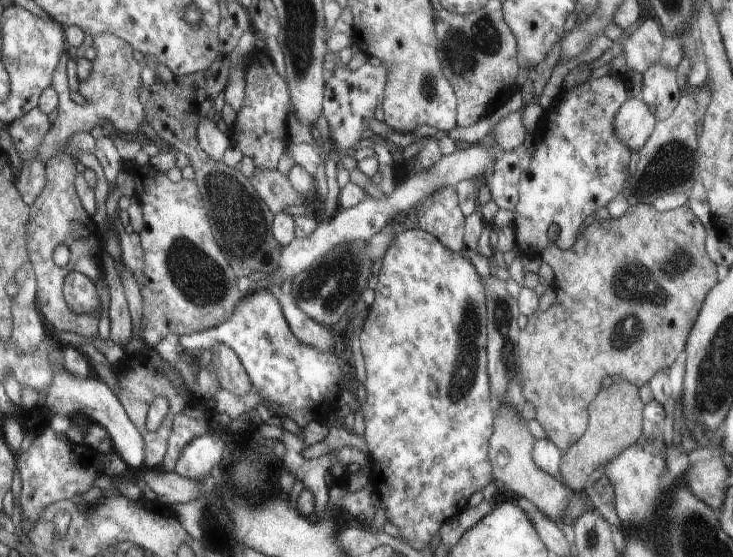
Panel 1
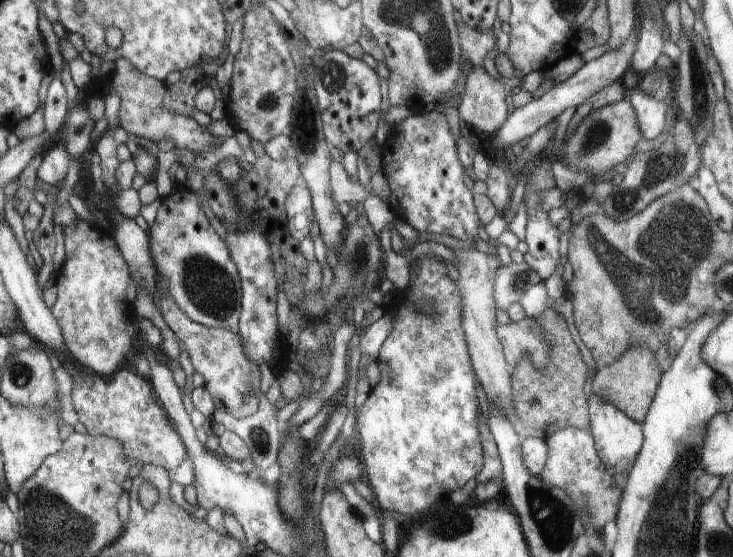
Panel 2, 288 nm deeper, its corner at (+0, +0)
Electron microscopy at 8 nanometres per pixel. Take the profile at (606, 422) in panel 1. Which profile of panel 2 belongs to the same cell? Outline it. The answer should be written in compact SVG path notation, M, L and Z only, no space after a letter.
M631 346L623 352L623 356L619 356L619 360L615 360L613 364L609 364L593 374L591 392L593 392L593 396L599 396L599 400L613 404L615 408L619 408L619 412L625 412L629 418L633 418L635 422L641 424L655 398L661 376L663 376L663 372L657 364L655 352L651 352L651 348Z

